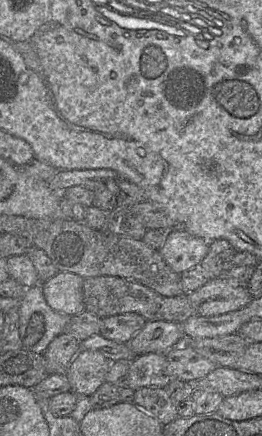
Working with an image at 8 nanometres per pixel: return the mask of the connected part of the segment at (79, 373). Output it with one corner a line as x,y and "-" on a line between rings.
81,349
66,372
72,392
90,397
106,382
112,362
98,351

